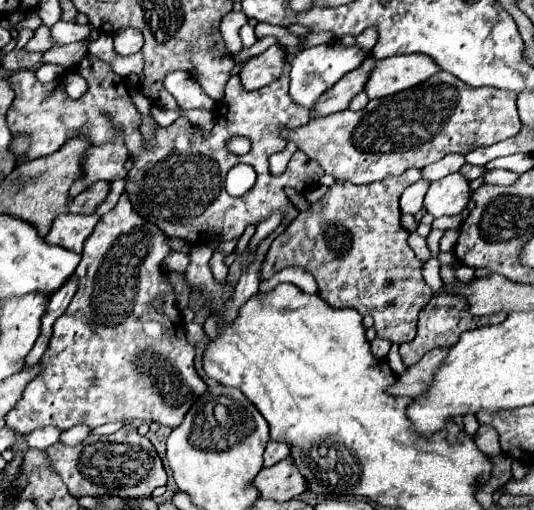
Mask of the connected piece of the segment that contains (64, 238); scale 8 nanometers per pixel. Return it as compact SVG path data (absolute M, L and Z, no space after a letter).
M61 214L53 220L51 232L45 236L49 244L59 244L75 254L83 252L83 242L91 236L101 216L97 214Z

